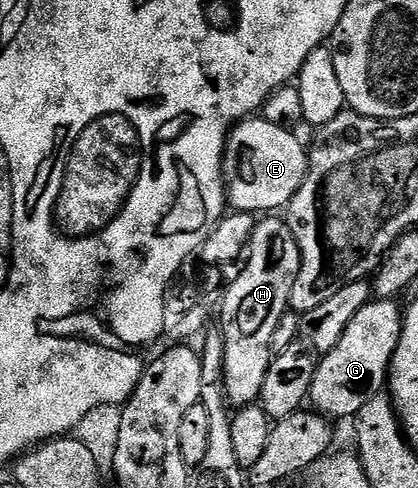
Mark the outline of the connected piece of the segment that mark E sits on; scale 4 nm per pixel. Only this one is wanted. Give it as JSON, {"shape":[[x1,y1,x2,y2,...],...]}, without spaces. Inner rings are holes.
{"shape":[[262,117,241,119,229,131,224,144,224,185,227,202,235,210,276,213,279,212,276,211,279,207,280,210,287,208,288,202,292,200,294,193,298,193,308,172,308,152,305,144,300,144,292,135,295,134,289,128,270,125,270,121,266,121]]}

